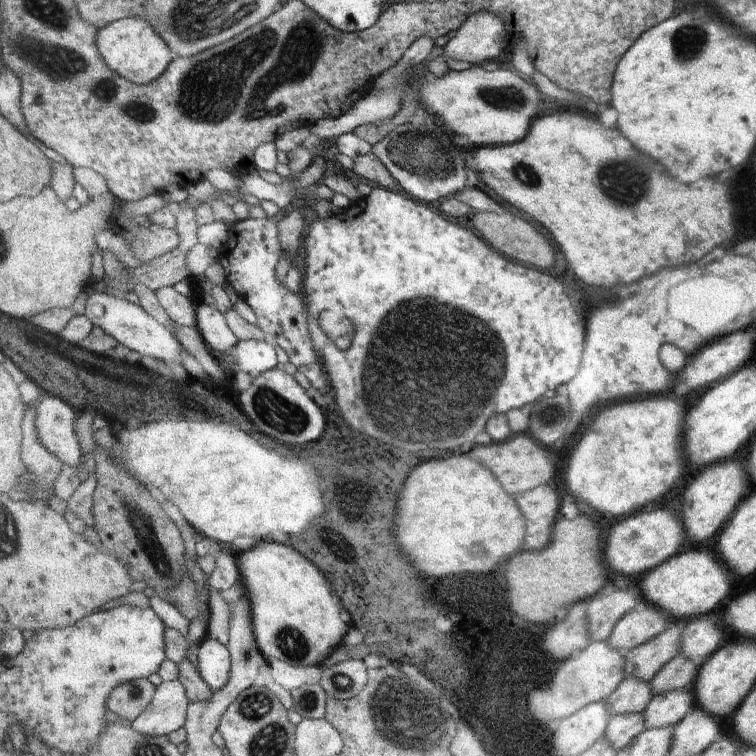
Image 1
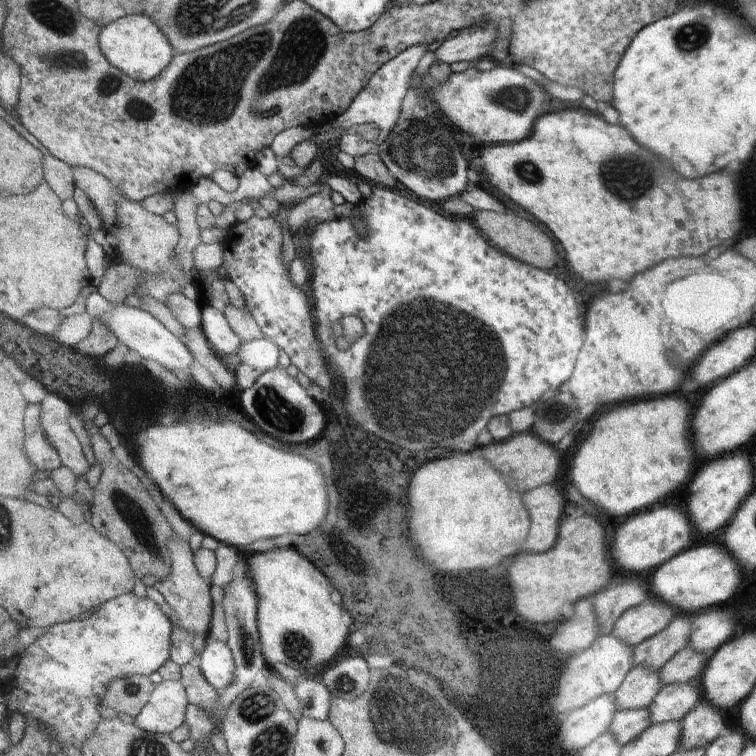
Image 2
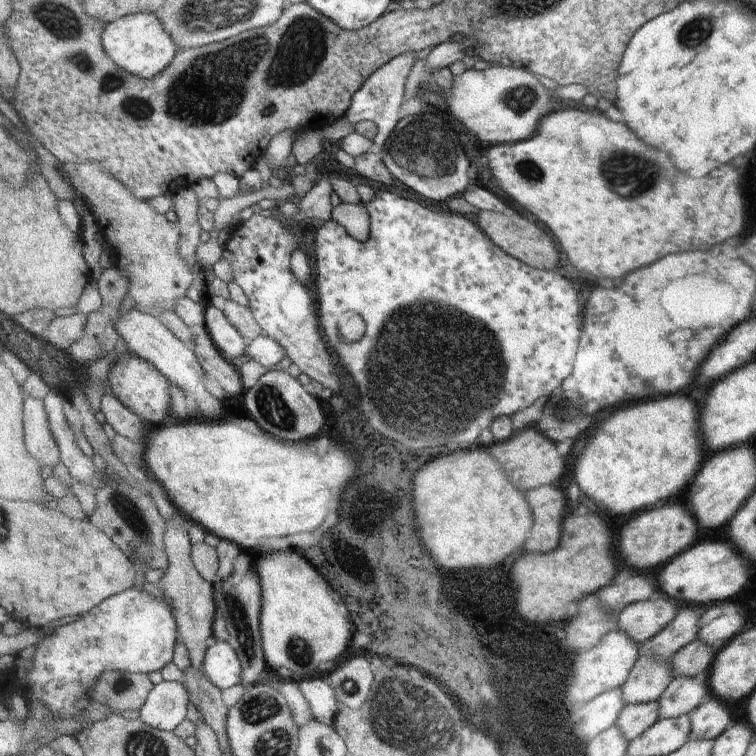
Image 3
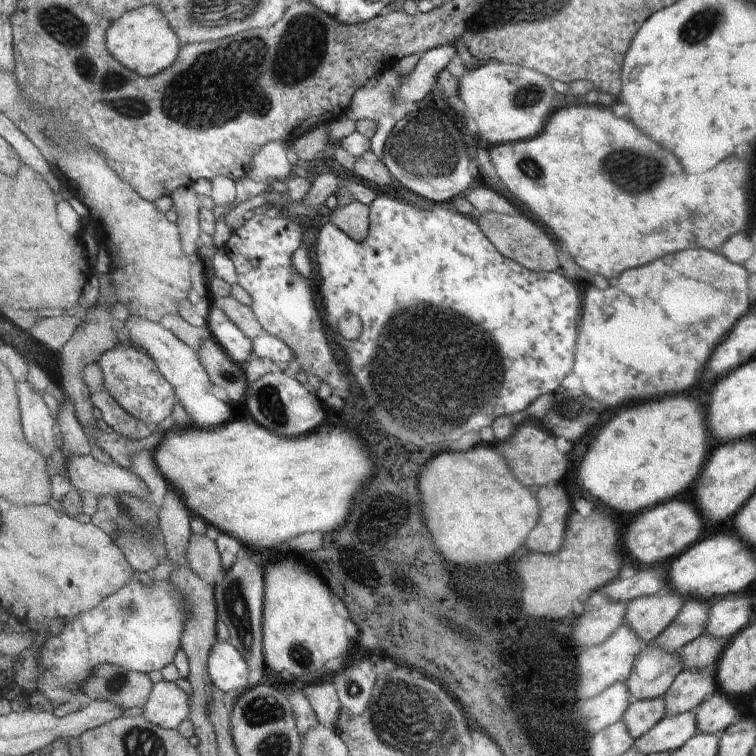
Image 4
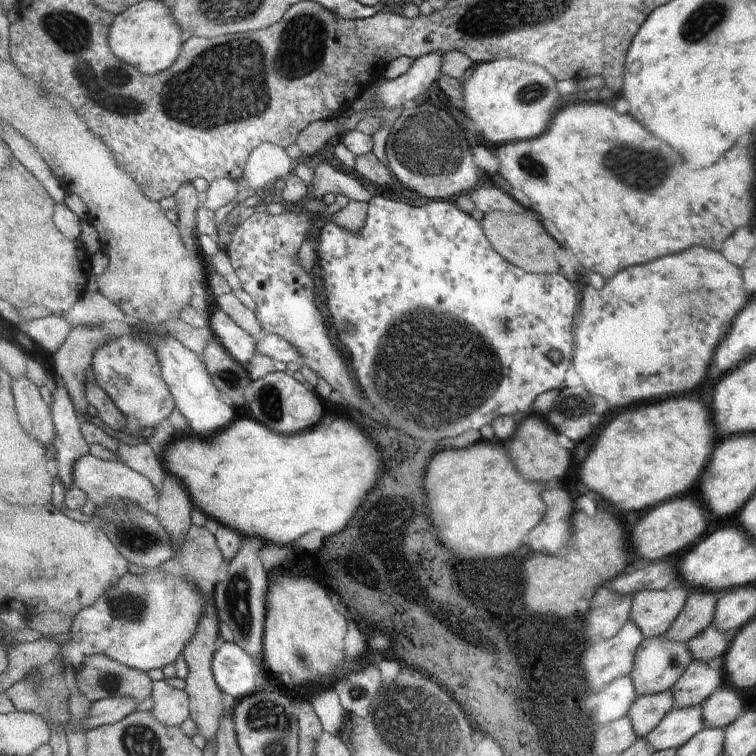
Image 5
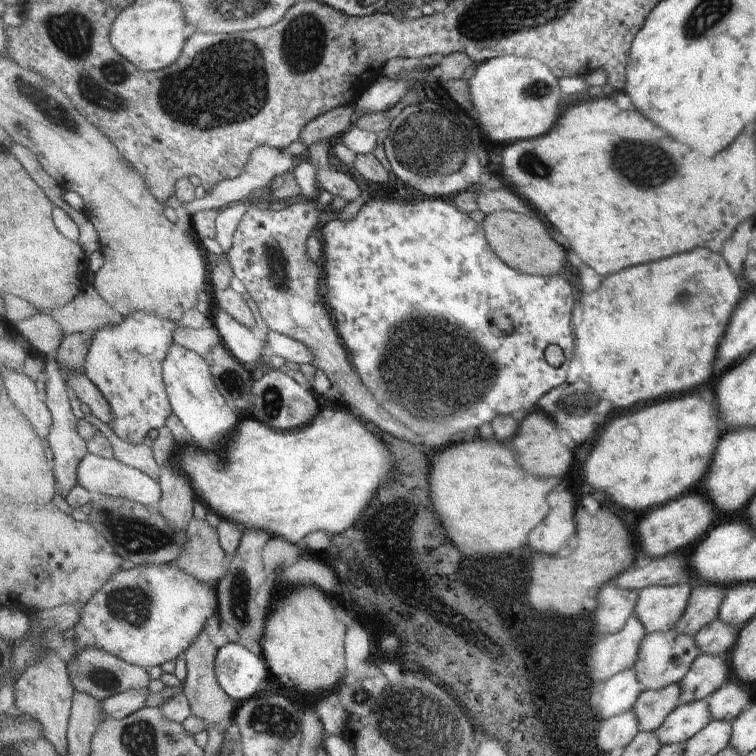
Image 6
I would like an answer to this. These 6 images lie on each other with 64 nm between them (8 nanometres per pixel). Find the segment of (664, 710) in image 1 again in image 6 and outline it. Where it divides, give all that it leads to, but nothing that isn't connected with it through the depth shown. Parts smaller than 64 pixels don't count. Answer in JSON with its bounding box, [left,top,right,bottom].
[679,650,732,705]

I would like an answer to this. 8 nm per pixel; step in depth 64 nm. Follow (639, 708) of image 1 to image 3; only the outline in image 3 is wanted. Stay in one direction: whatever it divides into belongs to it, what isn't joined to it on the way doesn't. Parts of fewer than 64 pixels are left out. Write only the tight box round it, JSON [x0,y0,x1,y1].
[622,655,674,705]

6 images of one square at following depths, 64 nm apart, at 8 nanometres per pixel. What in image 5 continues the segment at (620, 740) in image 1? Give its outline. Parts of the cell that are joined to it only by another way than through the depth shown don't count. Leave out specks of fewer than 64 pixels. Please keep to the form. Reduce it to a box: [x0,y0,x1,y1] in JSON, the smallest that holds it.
[628,690,675,737]

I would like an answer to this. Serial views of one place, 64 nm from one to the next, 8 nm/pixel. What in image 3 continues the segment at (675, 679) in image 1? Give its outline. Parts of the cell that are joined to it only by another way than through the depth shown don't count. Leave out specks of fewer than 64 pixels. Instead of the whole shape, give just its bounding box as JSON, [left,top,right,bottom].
[671,639,716,676]

